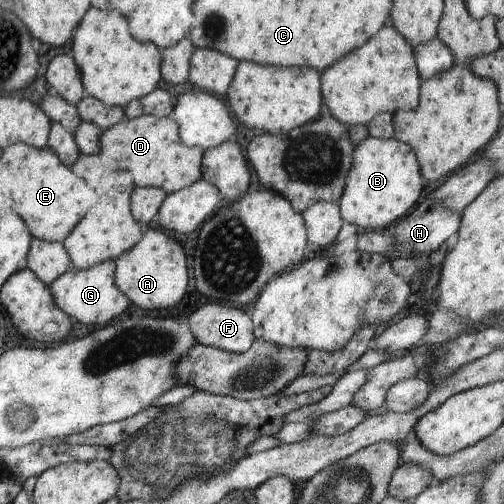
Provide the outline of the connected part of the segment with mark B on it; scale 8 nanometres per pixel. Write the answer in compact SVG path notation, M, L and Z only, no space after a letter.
M368 135L356 145L343 196L337 202L342 220L358 228L389 228L406 217L420 198L426 184L422 175L420 162L408 143Z

